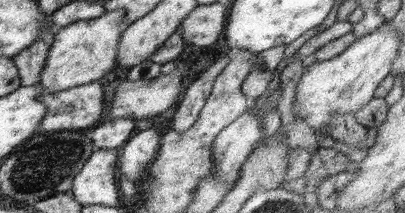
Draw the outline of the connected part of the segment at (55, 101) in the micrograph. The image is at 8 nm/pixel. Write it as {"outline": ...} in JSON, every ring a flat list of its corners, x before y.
{"outline":[[100,82,88,83,68,90,38,95,46,105,40,131,87,131,103,123,107,99]]}

